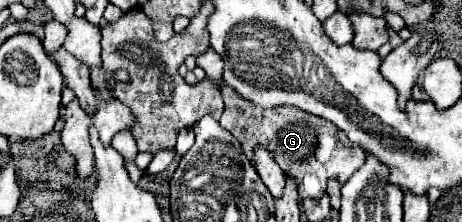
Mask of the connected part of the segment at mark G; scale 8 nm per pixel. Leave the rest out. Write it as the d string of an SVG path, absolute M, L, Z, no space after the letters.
M224 85L222 97L226 109L220 117L220 125L240 141L244 153L250 159L254 155L254 145L266 145L284 173L290 173L298 181L300 197L320 199L326 193L328 177L336 177L340 183L346 183L348 177L364 161L364 151L352 145L346 133L342 133L334 123L326 119L308 115L296 107L264 109L246 101L234 93L234 89L228 89L228 85Z

